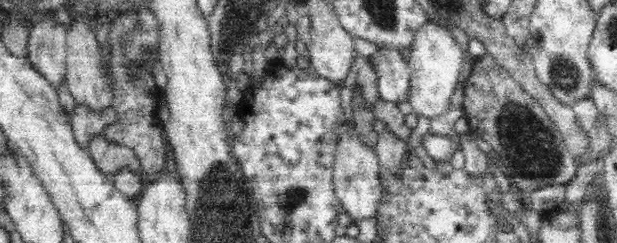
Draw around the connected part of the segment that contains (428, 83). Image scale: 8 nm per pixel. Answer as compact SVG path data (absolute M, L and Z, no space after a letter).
M431 22L424 24L416 33L414 41L410 43L410 49L411 53L407 57L409 78L405 101L408 101L416 117L426 117L428 121L434 121L434 117L444 117L452 107L452 95L459 82L462 50L449 30Z

